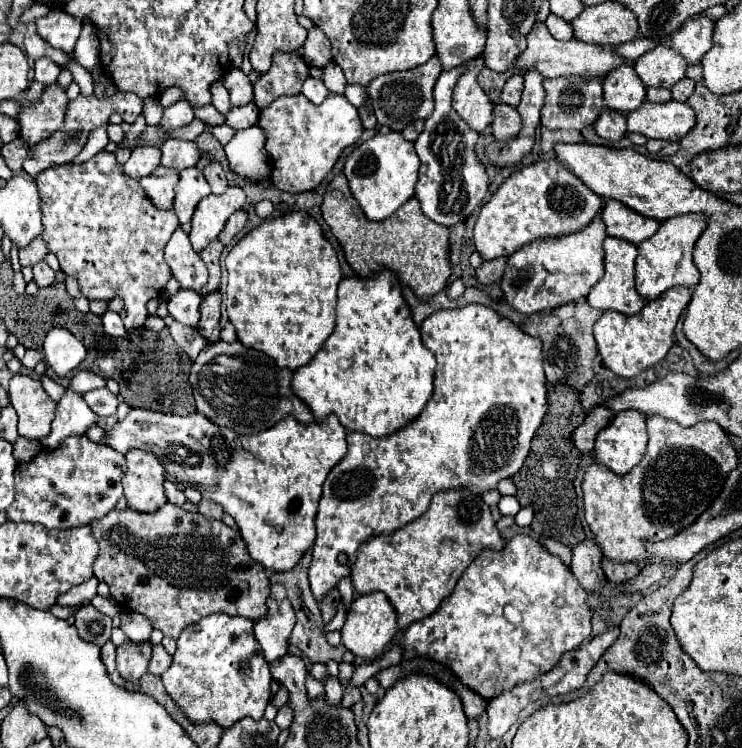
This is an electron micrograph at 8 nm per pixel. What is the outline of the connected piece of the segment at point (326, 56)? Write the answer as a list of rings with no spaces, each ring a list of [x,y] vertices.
[[[319,28],[309,30],[309,36],[301,48],[301,56],[307,62],[307,66],[315,68],[325,68],[331,62],[331,44]]]

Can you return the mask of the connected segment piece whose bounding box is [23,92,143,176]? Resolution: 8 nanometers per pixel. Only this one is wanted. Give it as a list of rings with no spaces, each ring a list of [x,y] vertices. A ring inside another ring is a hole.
[[[115,92],[113,96],[101,96],[101,98],[97,98],[95,94],[93,96],[83,96],[83,94],[79,94],[77,98],[75,98],[75,102],[71,100],[69,102],[69,106],[67,106],[67,116],[65,116],[65,128],[61,128],[59,132],[55,132],[49,140],[45,140],[43,144],[37,144],[37,146],[33,146],[31,150],[29,150],[29,156],[27,156],[27,160],[25,160],[25,164],[23,164],[23,168],[31,174],[31,176],[37,176],[41,170],[45,170],[47,166],[51,166],[51,164],[67,164],[67,162],[71,162],[77,154],[79,154],[79,150],[83,148],[83,144],[87,142],[87,136],[89,136],[89,132],[91,130],[95,130],[95,128],[101,128],[101,126],[107,126],[109,124],[109,116],[113,114],[113,112],[117,112],[117,114],[121,114],[123,116],[123,120],[125,122],[135,122],[135,118],[141,114],[141,110],[143,110],[143,100],[139,100],[135,94],[131,94],[131,92]]]

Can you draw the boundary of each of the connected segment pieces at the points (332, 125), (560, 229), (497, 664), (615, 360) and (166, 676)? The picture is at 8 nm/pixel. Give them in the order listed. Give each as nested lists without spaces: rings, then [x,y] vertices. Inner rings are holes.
[[[303,94],[273,100],[261,110],[259,126],[265,130],[265,148],[271,156],[271,182],[279,190],[307,192],[321,184],[331,172],[341,152],[355,144],[363,132],[359,108],[343,94],[329,94],[319,106],[311,104]]]
[[[541,160],[513,172],[491,200],[481,208],[473,242],[483,260],[511,256],[521,246],[545,238],[563,236],[587,226],[601,210],[603,200],[591,192],[573,172],[557,160]]]
[[[517,534],[507,540],[501,550],[481,550],[437,612],[405,630],[401,646],[405,650],[405,658],[429,656],[447,664],[459,680],[479,696],[495,698],[519,682],[529,682],[537,674],[549,672],[565,652],[579,648],[581,642],[589,638],[591,612],[585,600],[585,590],[557,556],[549,554],[535,538]]]
[[[679,286],[647,302],[643,310],[635,316],[621,316],[621,312],[603,312],[597,324],[593,326],[593,334],[597,340],[599,354],[603,356],[603,364],[623,378],[633,378],[643,370],[661,362],[669,352],[669,348],[673,346],[675,324],[689,302],[691,302],[691,290]]]
[[[211,614],[187,626],[177,640],[173,662],[161,674],[161,680],[193,724],[217,722],[221,728],[231,728],[231,724],[247,716],[261,720],[269,704],[271,670],[255,640],[253,622],[243,616]]]

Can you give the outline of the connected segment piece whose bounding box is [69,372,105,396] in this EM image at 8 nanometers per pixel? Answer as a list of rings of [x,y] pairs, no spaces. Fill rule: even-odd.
[[[77,372],[73,378],[71,378],[71,384],[69,384],[69,390],[75,392],[75,394],[85,394],[89,390],[89,382],[105,382],[101,376],[93,374],[93,372]]]

